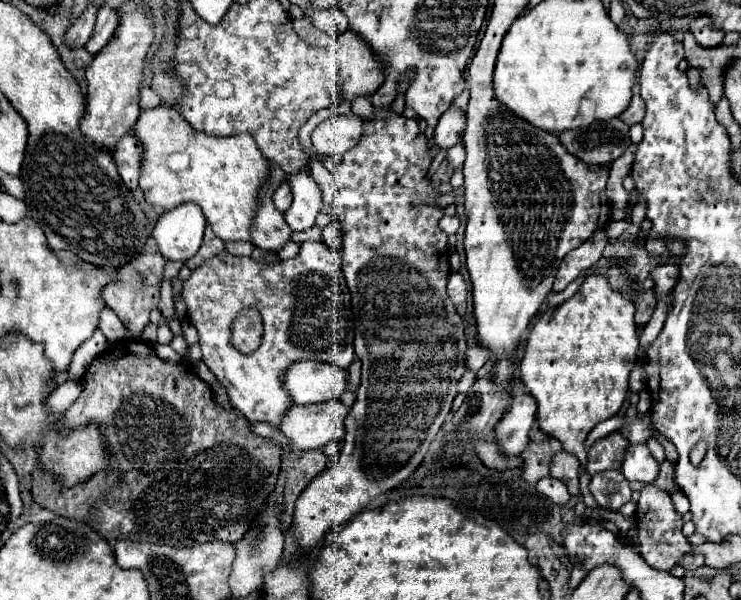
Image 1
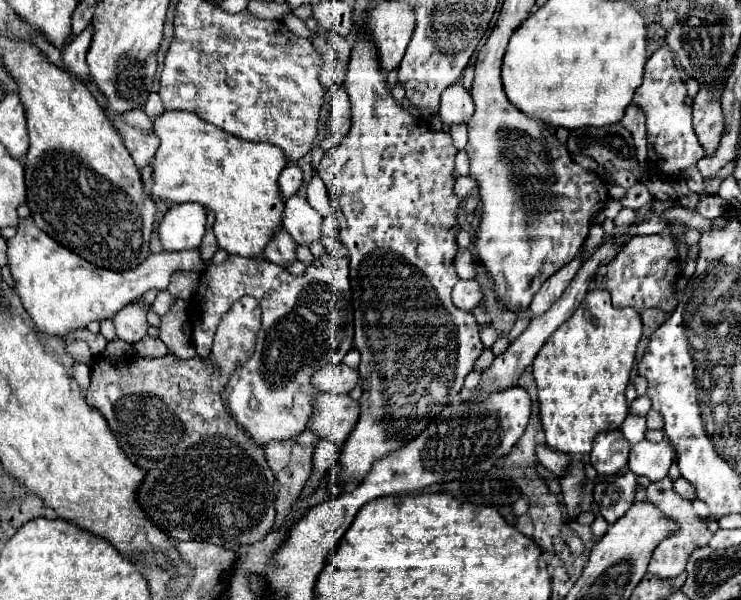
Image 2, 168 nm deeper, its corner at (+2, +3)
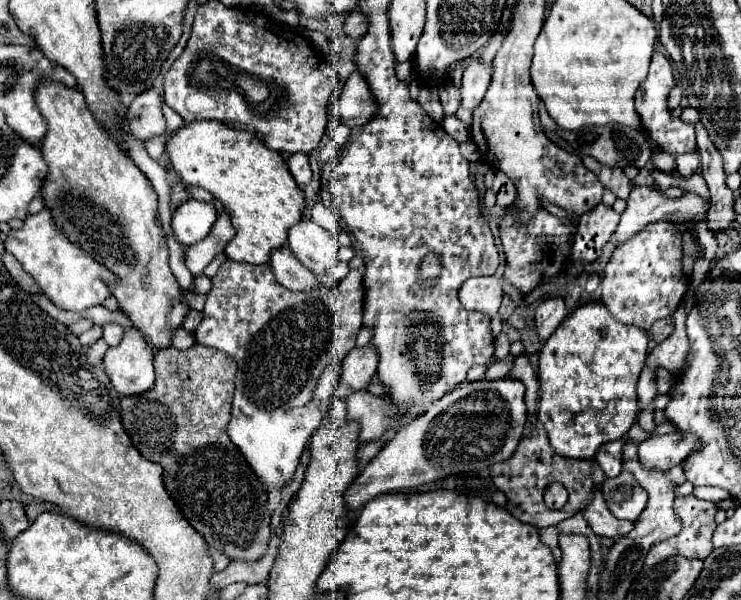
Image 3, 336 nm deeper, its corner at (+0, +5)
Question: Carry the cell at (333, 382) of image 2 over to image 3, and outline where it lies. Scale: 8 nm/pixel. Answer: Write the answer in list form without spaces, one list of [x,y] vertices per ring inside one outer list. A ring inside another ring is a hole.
[[[368,343],[364,347],[354,347],[344,363],[342,363],[342,375],[340,381],[350,385],[352,389],[366,389],[370,379],[376,375],[378,369],[378,353],[376,349]]]

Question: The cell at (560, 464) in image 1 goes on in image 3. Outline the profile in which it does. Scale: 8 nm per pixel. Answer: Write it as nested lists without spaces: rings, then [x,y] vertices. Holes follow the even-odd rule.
[[[600,493],[594,497],[594,503],[590,503],[590,507],[586,511],[582,511],[582,513],[584,513],[588,525],[592,527],[592,531],[596,535],[612,539],[612,541],[620,539],[622,535],[628,535],[632,531],[632,527],[634,527],[632,521],[616,519],[610,513],[610,509],[608,509],[608,505],[606,505],[606,501],[604,501],[604,497]]]

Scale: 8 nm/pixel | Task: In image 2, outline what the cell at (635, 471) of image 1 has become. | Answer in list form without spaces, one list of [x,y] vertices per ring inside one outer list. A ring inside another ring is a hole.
[[[640,441],[630,449],[628,469],[634,475],[644,475],[650,481],[660,481],[668,475],[668,469],[674,457],[676,457],[676,451],[670,447],[670,443]]]

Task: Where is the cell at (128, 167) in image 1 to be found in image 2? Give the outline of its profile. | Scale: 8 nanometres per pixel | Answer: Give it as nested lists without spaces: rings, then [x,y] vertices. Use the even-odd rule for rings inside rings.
[[[134,109],[130,113],[122,113],[120,117],[116,117],[112,125],[122,135],[124,145],[132,155],[138,171],[142,171],[152,161],[158,149],[156,133],[152,129],[152,119],[142,109]]]

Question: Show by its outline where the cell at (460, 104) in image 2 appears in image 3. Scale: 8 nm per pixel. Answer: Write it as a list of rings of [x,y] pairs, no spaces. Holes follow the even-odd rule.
[[[472,59],[466,65],[464,77],[462,77],[462,87],[460,87],[462,107],[476,109],[484,99],[490,79],[492,79],[492,63],[482,63],[478,59]]]

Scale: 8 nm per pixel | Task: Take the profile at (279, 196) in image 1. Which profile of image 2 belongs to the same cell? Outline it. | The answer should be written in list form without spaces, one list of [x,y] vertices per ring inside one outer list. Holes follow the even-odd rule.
[[[296,165],[284,167],[282,173],[280,173],[280,177],[278,177],[278,185],[280,185],[282,199],[292,197],[298,191],[298,187],[302,185],[302,171]]]

